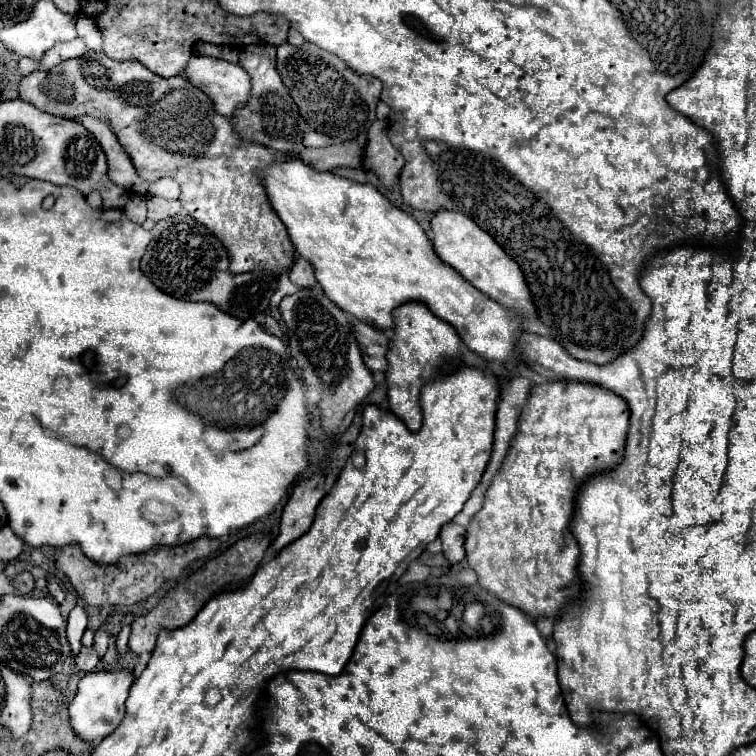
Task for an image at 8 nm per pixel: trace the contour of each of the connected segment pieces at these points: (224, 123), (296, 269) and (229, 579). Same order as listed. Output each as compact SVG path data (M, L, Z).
M87 52L85 56L73 58L73 60L65 60L65 62L57 64L57 66L51 68L51 70L35 70L35 72L31 72L29 76L25 76L25 78L21 80L19 90L21 90L21 98L23 98L23 100L31 102L35 108L39 108L39 110L43 110L43 112L47 112L47 114L53 114L53 116L59 116L59 118L67 118L67 120L79 120L81 116L91 116L91 118L97 118L97 120L109 124L109 128L111 128L111 130L115 132L115 136L119 138L119 144L121 144L121 146L125 148L125 152L131 156L131 160L133 160L133 164L135 164L135 168L137 168L137 172L139 172L139 176L141 176L143 180L155 182L155 180L159 180L159 178L163 178L163 176L173 178L173 180L179 184L179 188L181 188L179 202L181 202L181 206L185 208L185 212L187 212L191 218L195 218L199 224L203 224L209 232L213 232L213 234L221 240L221 244L225 246L225 250L227 250L227 254L229 254L229 262L231 262L231 264L229 264L229 270L231 270L231 272L241 274L241 272L251 272L251 270L267 270L267 272L271 272L271 274L275 274L275 276L281 276L283 272L287 272L287 270L295 264L295 250L293 250L293 244L291 244L289 234L287 234L287 230L285 230L285 224L279 220L279 216L277 216L275 210L271 208L269 198L267 198L267 194L265 194L265 188L263 188L263 184L259 182L259 178L255 176L255 170L257 170L257 168L263 168L263 166L267 166L267 164L275 164L275 162L281 162L285 156L283 156L283 154L273 154L269 148L263 148L263 146L257 146L257 144L251 144L251 142L243 142L243 144L241 144L241 140L237 138L237 134L233 134L233 124L231 124L231 120L225 118L225 116L221 116L221 114L217 114L215 110L211 110L211 100L209 100L199 88L195 88L193 84L189 84L183 76L161 78L161 76L149 72L149 70L147 70L141 62L137 62L137 60L113 60L113 58L105 56L103 52Z
M297 258L297 264L291 268L289 278L297 288L307 288L307 286L315 286L317 284L313 268L305 258Z
M255 534L255 536L241 538L233 546L229 546L223 554L219 554L217 558L211 558L203 568L199 568L197 572L187 576L185 582L179 582L171 592L167 592L159 600L159 604L149 614L143 614L143 616L135 618L135 622L131 624L133 630L131 630L131 636L129 636L131 652L137 654L137 656L143 654L143 652L153 652L159 630L185 626L187 622L191 622L195 618L195 614L203 608L203 604L219 592L219 588L223 588L227 584L247 582L255 574L259 562L265 558L265 552L269 550L269 546L271 546L269 534Z

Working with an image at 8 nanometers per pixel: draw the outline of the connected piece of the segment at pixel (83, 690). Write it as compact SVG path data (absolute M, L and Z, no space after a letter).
M131 670L89 672L79 680L79 690L69 704L69 714L71 714L71 724L73 724L75 732L87 744L95 746L97 740L103 740L119 726L119 722L125 716L125 698L129 694L133 680L135 680L135 676Z

